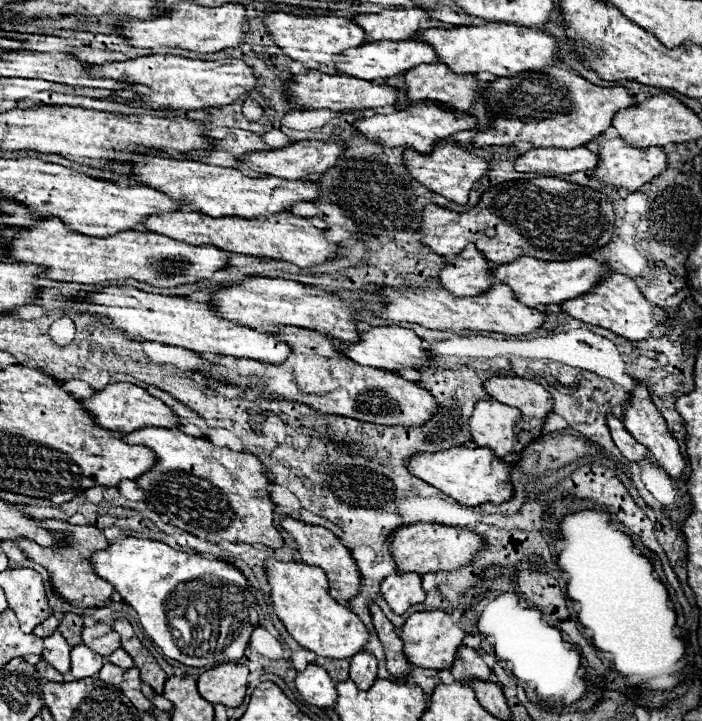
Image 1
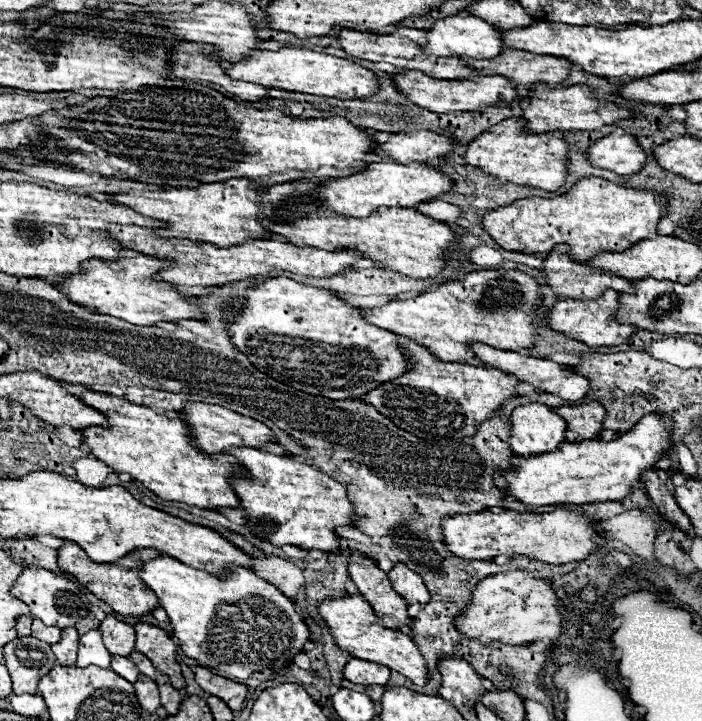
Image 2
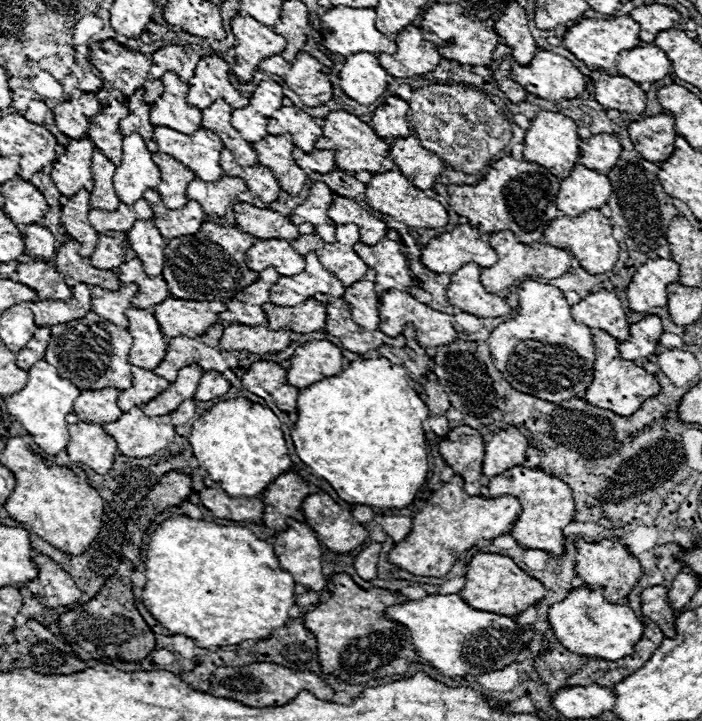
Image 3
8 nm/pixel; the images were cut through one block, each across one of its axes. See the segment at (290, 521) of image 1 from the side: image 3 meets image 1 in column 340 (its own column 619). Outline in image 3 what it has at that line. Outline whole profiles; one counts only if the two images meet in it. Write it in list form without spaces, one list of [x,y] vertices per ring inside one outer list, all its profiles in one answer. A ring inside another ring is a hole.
[[[616,538],[612,540],[602,540],[598,544],[588,544],[584,540],[576,540],[576,562],[574,562],[574,570],[576,576],[580,576],[584,580],[584,586],[590,590],[602,588],[604,590],[604,598],[608,602],[618,602],[622,598],[626,598],[630,594],[630,590],[636,586],[642,568],[638,564],[638,560],[634,556],[630,556],[626,552],[626,546],[618,544]]]

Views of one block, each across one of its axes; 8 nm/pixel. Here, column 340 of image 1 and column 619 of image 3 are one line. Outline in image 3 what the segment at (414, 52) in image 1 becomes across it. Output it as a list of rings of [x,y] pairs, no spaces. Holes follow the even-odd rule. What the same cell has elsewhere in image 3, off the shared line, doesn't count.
[[[646,44],[640,48],[630,48],[628,52],[620,52],[616,68],[618,74],[634,80],[636,84],[652,84],[670,74],[672,62],[660,48],[656,48],[654,44]]]

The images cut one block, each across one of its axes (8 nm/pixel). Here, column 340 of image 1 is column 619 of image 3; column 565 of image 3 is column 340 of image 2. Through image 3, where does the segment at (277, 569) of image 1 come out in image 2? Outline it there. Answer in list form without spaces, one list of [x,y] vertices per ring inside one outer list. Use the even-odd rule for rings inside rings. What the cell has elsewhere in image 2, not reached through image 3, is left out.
[[[346,596],[346,598],[338,598],[338,600],[322,600],[318,606],[318,612],[328,622],[336,644],[342,650],[350,652],[354,658],[388,666],[390,670],[400,672],[402,676],[406,676],[408,680],[412,680],[418,686],[428,684],[428,666],[426,666],[426,660],[420,654],[416,642],[398,630],[384,628],[380,618],[374,614],[372,606],[364,598]]]

